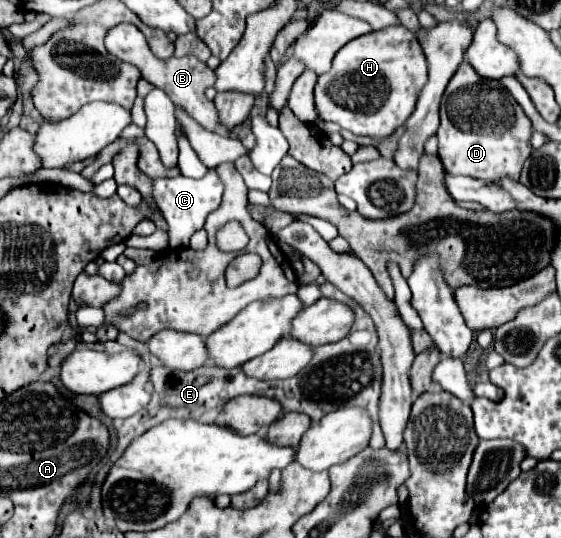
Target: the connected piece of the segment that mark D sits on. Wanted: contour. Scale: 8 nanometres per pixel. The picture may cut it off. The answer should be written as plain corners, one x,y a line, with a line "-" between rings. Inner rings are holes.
464,60
452,80
446,86
442,104
440,104
440,128
436,132
438,138
438,150
440,150
440,160
450,174
462,174
462,176
472,176
472,178
482,178
482,180
498,180
498,178
514,178
518,180
520,170
524,160
530,156
530,134
532,134
532,122
520,108
520,104
512,98
512,94
500,86
498,80
482,78
474,72
474,68
-
484,128
504,128
502,132
484,132

